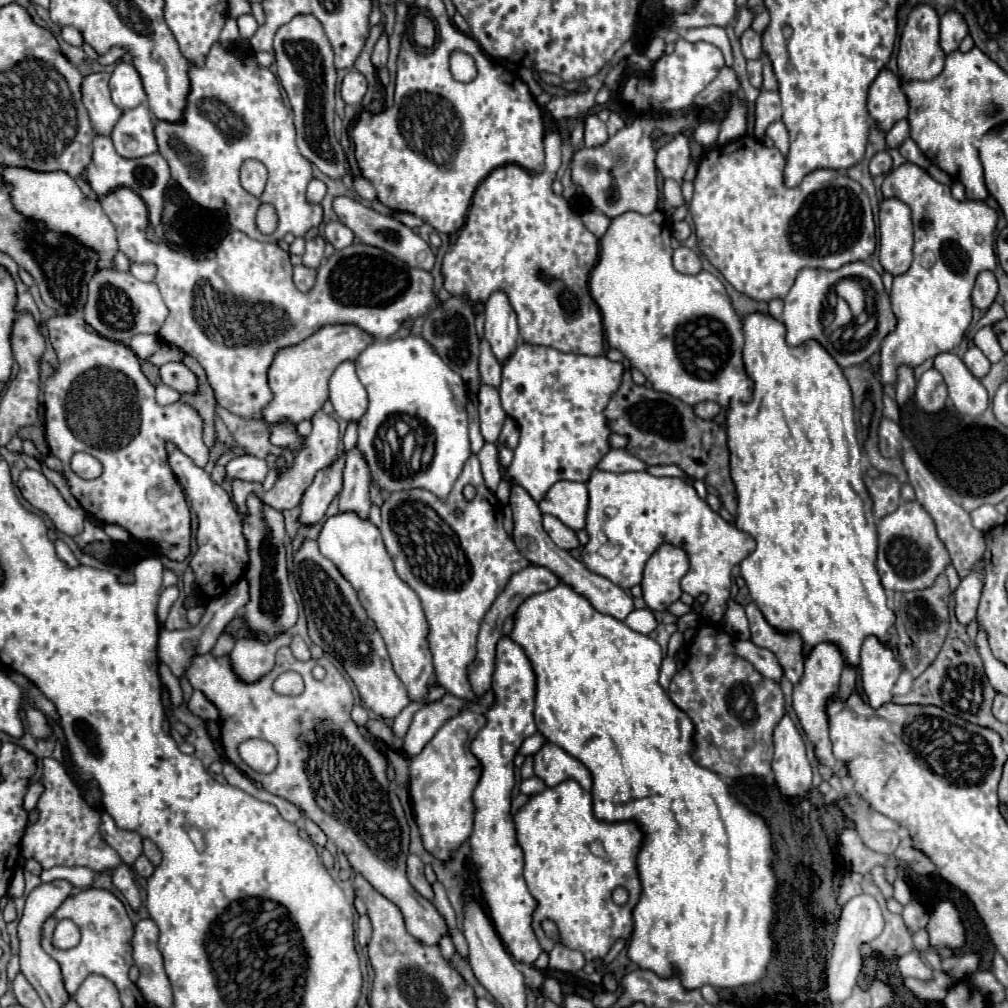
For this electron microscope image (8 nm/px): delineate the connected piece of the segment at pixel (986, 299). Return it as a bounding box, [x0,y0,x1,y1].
[972,271,998,311]

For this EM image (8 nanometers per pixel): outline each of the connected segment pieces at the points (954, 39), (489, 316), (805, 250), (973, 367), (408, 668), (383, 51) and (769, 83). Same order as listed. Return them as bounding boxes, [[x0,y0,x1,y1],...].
[[940,11,968,53],[484,293,518,363],[690,135,876,301],[962,345,990,379],[318,513,434,699],[372,31,388,69],[762,59,778,91]]

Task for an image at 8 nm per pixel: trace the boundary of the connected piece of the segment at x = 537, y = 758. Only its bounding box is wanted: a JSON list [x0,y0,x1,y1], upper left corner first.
[534,743,592,791]

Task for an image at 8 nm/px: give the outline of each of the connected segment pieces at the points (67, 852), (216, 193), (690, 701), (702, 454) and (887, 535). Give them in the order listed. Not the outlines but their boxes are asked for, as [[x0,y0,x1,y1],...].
[[22,759,142,909],[154,43,322,243],[668,625,784,777],[604,365,736,515],[876,501,950,591]]

